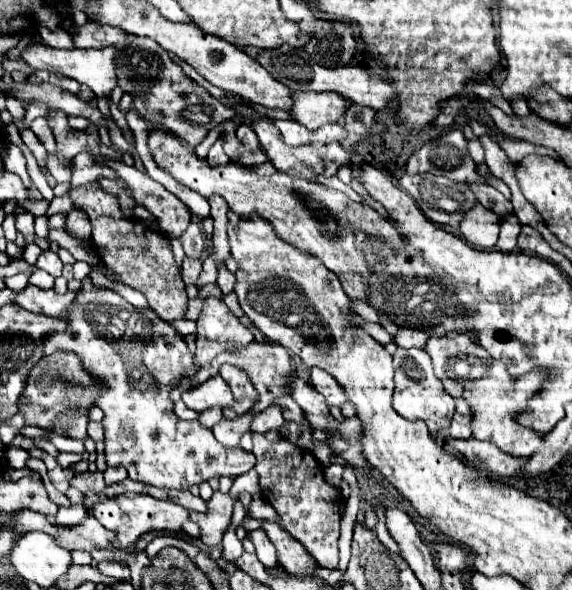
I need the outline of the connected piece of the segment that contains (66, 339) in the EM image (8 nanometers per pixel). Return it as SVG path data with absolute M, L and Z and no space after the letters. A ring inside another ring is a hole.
M86 278L84 284L82 284L82 290L78 292L78 296L76 296L76 300L74 300L74 306L70 306L70 316L68 316L66 320L68 320L68 328L66 328L64 332L48 332L48 336L44 338L44 354L52 354L52 352L56 352L56 350L72 350L72 352L76 352L76 354L82 358L84 368L86 368L90 374L98 376L98 378L106 384L106 390L104 390L104 392L100 394L100 398L96 400L96 406L100 406L100 408L104 410L104 414L106 414L106 416L104 416L104 444L106 444L104 454L106 454L106 464L108 464L108 466L124 466L124 468L128 470L128 478L130 478L130 480L144 482L144 484L150 484L150 486L156 486L156 488L170 488L170 490L188 490L192 484L202 484L202 482L206 482L208 478L220 478L220 476L234 476L234 478L236 478L236 476L248 472L250 468L254 468L256 458L254 458L252 452L246 452L246 450L240 448L240 446L236 446L236 448L226 448L226 446L222 446L216 438L202 438L202 436L204 436L202 424L182 422L182 420L174 414L174 402L170 400L170 392L180 386L180 380L182 380L182 378L194 374L194 370L190 372L190 368L188 368L188 364L192 364L192 362L190 362L192 356L190 356L190 352L188 352L188 346L186 346L186 342L184 342L184 336L178 334L168 322L164 322L162 318L158 318L158 314L154 314L154 310L150 310L150 308L134 308L134 306L130 306L124 298L120 298L116 292L94 288L94 286L90 284L90 280ZM124 334L130 334L130 338L128 338L126 342L122 340Z

